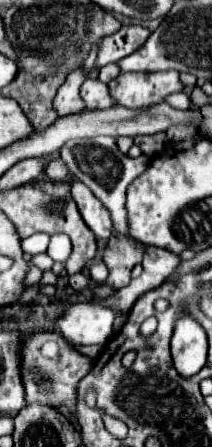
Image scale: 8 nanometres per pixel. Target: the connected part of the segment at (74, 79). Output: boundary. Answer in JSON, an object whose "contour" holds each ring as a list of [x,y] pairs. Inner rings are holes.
{"contour":[[[81,67],[69,74],[63,86],[57,90],[57,96],[53,100],[53,110],[57,110],[57,116],[67,116],[67,114],[79,114],[79,110],[87,110],[83,106],[83,98],[79,96],[79,87],[87,79]]]}

